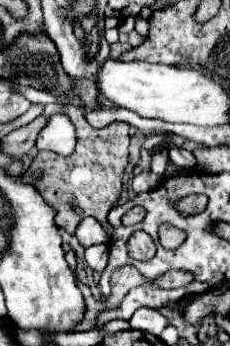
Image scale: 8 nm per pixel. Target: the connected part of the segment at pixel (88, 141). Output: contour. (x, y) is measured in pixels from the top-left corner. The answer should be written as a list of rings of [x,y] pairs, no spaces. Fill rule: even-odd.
[[[67,105],[67,115],[75,125],[77,131],[77,147],[71,157],[61,157],[51,151],[39,151],[35,161],[29,167],[29,173],[21,177],[23,181],[31,181],[45,201],[57,211],[55,223],[65,229],[67,233],[75,233],[79,221],[87,215],[95,217],[103,227],[107,227],[109,233],[113,233],[113,227],[107,223],[107,213],[117,203],[121,193],[121,175],[127,167],[127,147],[129,147],[129,125],[127,123],[111,123],[105,129],[93,129],[83,109]],[[31,171],[43,171],[41,179],[33,179]]]

